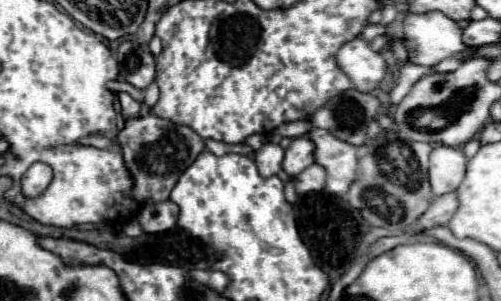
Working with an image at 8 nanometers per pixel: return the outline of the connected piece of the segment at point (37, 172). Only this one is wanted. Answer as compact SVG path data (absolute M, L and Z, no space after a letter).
M36 162L22 176L22 196L24 198L38 198L50 182L52 182L50 166L46 166L44 162Z

